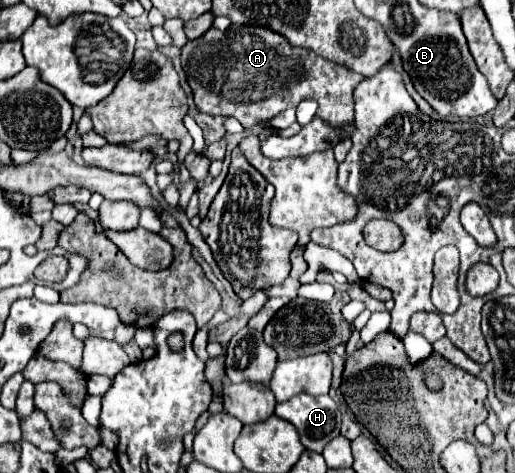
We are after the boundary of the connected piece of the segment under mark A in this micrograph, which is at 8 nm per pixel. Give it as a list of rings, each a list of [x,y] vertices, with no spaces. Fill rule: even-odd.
[[[232,24],[226,32],[212,26],[206,34],[188,42],[182,48],[182,68],[200,112],[234,116],[244,122],[272,120],[282,110],[296,108],[300,100],[314,98],[318,102],[318,116],[342,126],[354,118],[352,92],[362,82],[362,76],[318,58],[312,50],[292,48],[272,30],[238,24]]]

